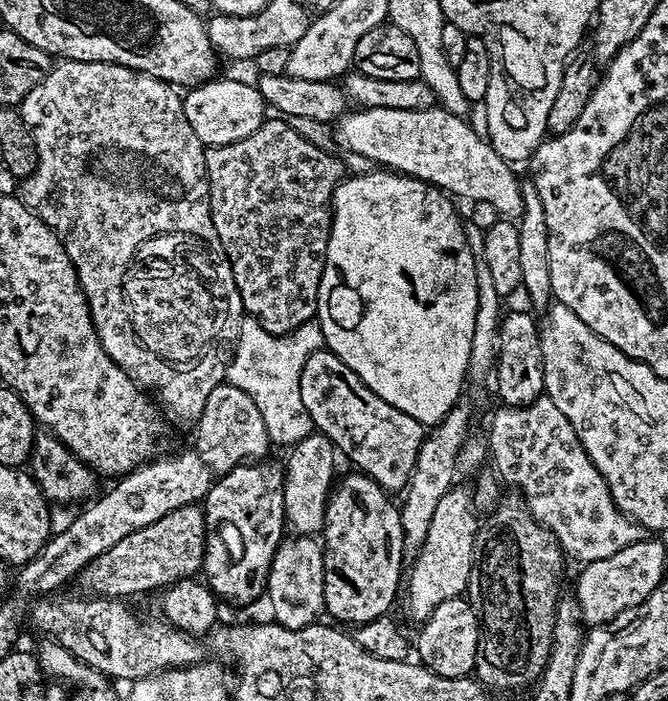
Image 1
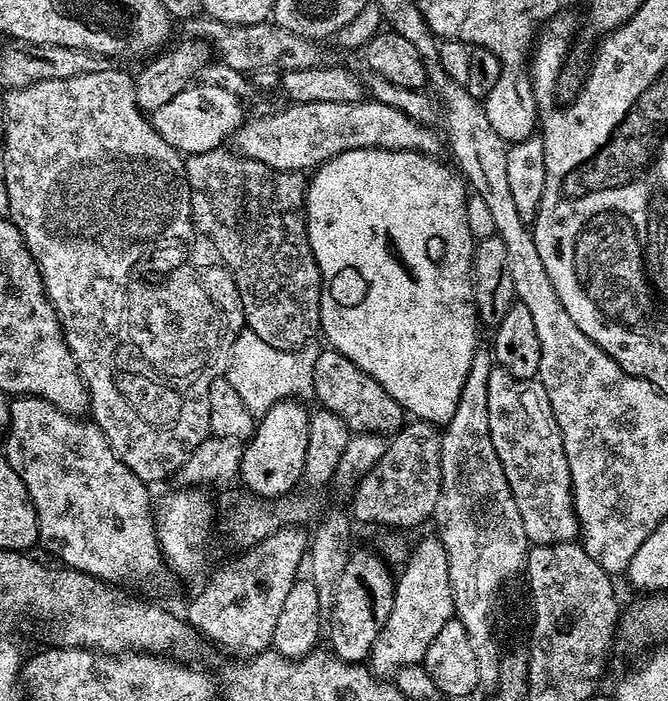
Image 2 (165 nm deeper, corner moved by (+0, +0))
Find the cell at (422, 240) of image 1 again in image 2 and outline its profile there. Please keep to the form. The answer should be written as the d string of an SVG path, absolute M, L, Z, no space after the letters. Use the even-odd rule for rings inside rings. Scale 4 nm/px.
M359 148L340 152L333 160L321 164L311 173L312 180L310 176L306 184L304 211L308 241L320 271L320 331L323 339L328 339L335 351L350 358L350 362L354 362L362 371L370 374L370 378L378 381L404 407L405 413L418 420L427 420L429 424L444 426L458 406L463 383L466 382L470 364L478 349L478 313L472 270L474 241L470 226L466 226L466 180L455 167L447 168L442 161L436 159L440 158L423 152L391 152L385 148Z

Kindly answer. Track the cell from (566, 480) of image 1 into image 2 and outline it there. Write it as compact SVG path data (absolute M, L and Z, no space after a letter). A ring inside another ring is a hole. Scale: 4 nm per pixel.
M493 367L489 378L489 424L490 438L497 450L510 490L513 491L529 541L533 545L575 541L580 536L580 520L576 516L576 506L572 503L570 466L566 462L562 434L552 413L550 398L539 379L516 380L514 374L506 369Z

